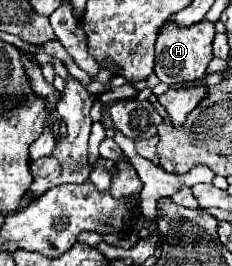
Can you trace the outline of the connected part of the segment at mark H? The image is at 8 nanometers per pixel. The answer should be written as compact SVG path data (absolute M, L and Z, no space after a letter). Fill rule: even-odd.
M168 21L156 39L156 61L154 61L154 73L162 83L174 85L180 81L194 81L200 79L206 73L208 63L212 61L212 41L214 41L216 29L210 21L194 23L192 27L176 27L176 23Z

